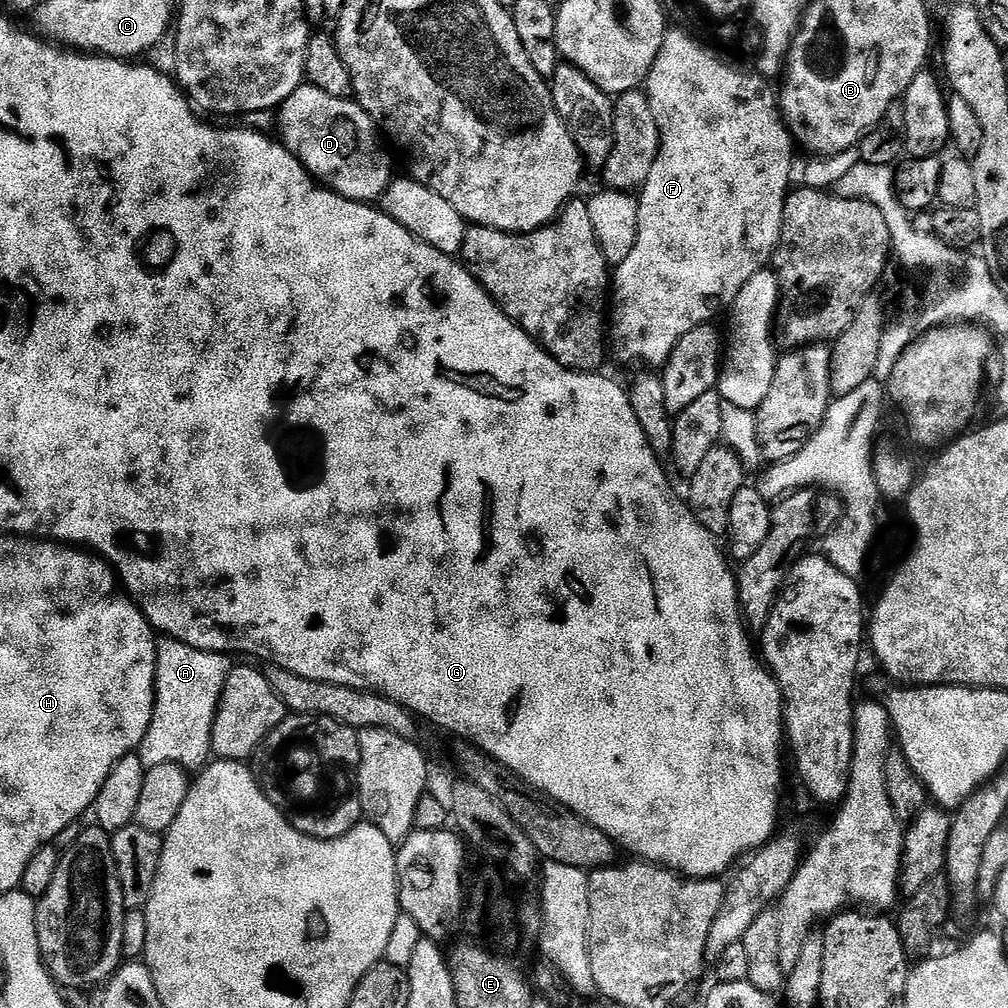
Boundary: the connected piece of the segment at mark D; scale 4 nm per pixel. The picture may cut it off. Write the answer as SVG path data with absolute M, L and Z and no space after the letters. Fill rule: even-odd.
M302 86L286 98L286 102L278 109L280 115L279 139L292 155L300 159L300 163L323 187L330 188L348 200L376 202L383 197L388 185L394 179L392 168L386 157L380 153L380 144L376 141L378 129L366 114L366 110L352 98L334 98L322 90L311 86Z

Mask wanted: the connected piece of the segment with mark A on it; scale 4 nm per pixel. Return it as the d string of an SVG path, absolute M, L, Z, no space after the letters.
M177 640L156 641L156 705L146 738L138 749L145 769L176 764L185 770L200 770L212 756L212 727L226 678L234 667L231 655L207 652Z

